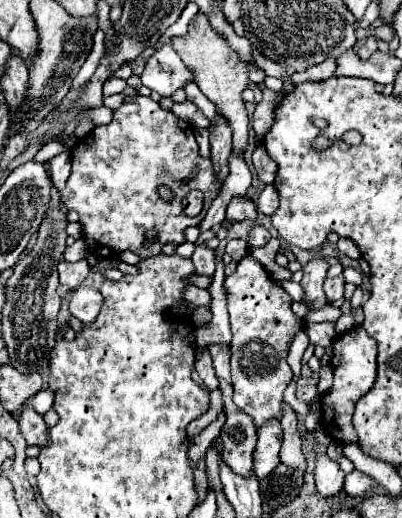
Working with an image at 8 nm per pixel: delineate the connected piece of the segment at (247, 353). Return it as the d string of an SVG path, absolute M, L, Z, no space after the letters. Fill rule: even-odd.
M252 253L244 255L238 265L236 271L226 277L224 281L226 289L228 289L228 313L230 313L230 327L232 327L232 387L234 387L234 403L246 411L250 417L254 417L256 427L260 427L264 421L276 417L282 417L282 395L284 389L288 387L288 383L292 381L292 369L286 363L288 357L288 349L292 339L296 337L298 331L304 329L304 319L298 319L292 311L292 297L270 279L268 271L252 257Z

